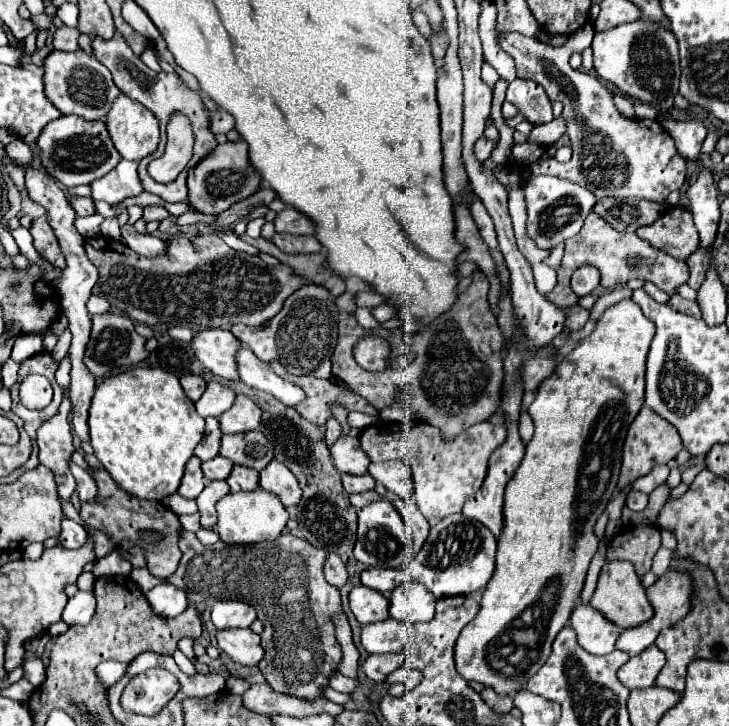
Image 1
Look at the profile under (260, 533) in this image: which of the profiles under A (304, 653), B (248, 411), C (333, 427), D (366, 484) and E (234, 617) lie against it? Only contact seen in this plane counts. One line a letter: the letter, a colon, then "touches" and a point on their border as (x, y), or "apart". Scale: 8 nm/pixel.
A: touches (252, 543)
B: apart
C: apart
D: apart
E: apart

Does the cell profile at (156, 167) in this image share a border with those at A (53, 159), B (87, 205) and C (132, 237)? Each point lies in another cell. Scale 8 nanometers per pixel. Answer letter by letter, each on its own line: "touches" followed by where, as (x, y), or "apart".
A: apart
B: apart
C: apart

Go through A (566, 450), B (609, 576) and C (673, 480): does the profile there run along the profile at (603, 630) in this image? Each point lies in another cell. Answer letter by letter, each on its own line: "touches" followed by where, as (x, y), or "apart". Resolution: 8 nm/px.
A: touches (570, 615)
B: touches (605, 616)
C: apart

